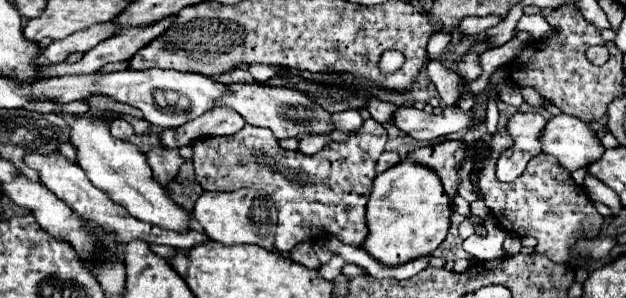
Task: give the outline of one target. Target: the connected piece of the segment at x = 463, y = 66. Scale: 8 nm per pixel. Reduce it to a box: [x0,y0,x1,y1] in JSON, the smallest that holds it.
[456,43,490,81]

